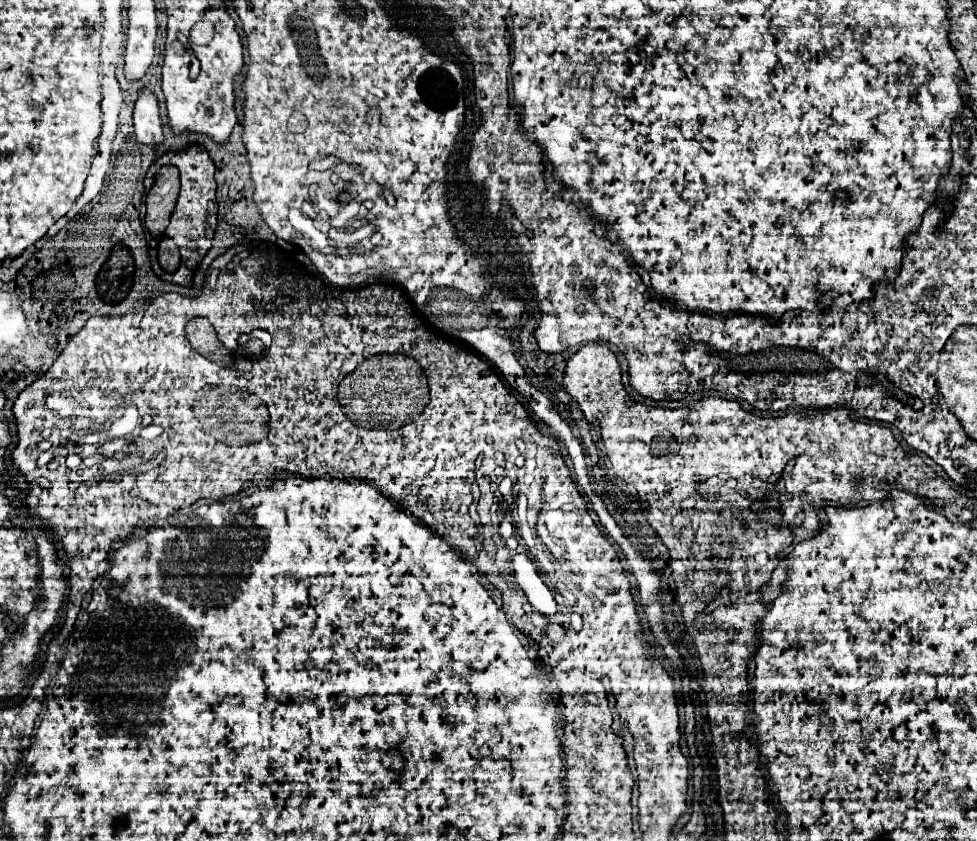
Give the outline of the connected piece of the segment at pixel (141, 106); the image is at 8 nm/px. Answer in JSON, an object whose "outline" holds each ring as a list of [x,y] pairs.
{"outline":[[[143,89],[139,93],[139,99],[135,103],[135,113],[133,113],[133,127],[135,127],[137,141],[151,147],[153,151],[157,149],[157,145],[163,143],[159,105],[151,91]]]}

